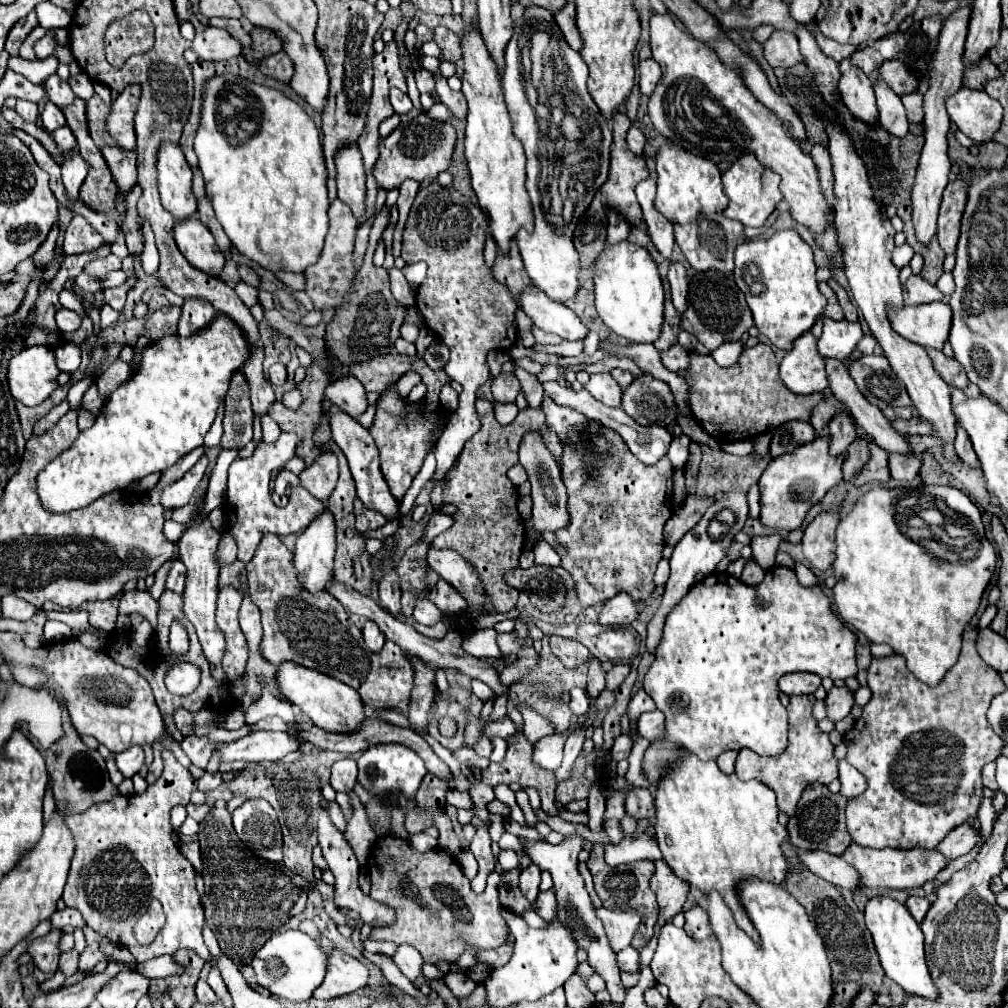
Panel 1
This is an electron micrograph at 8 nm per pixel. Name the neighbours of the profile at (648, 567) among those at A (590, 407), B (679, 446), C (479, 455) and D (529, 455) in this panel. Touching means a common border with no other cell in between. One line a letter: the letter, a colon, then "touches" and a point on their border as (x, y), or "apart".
A: touches (604, 427)
B: touches (670, 461)
C: touches (554, 433)
D: touches (567, 500)

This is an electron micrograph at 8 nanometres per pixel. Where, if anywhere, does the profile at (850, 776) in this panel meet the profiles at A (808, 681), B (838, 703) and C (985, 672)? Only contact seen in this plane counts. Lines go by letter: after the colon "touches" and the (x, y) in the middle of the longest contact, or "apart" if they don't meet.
A: apart
B: apart
C: touches (864, 777)

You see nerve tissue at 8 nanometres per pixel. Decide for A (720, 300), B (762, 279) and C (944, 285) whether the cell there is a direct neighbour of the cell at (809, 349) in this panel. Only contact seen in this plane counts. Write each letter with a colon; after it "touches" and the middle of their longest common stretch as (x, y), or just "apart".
A: apart
B: touches (795, 339)
C: apart

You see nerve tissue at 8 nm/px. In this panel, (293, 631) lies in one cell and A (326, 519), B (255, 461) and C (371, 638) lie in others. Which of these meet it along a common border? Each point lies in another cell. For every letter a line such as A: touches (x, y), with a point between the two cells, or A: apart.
A: touches (301, 581)
B: touches (260, 542)
C: touches (369, 648)

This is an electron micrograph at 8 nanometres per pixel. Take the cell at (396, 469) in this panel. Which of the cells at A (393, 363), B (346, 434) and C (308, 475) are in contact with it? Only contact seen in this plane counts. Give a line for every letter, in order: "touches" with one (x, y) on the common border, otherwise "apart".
A: touches (387, 391)
B: touches (380, 466)
C: apart

